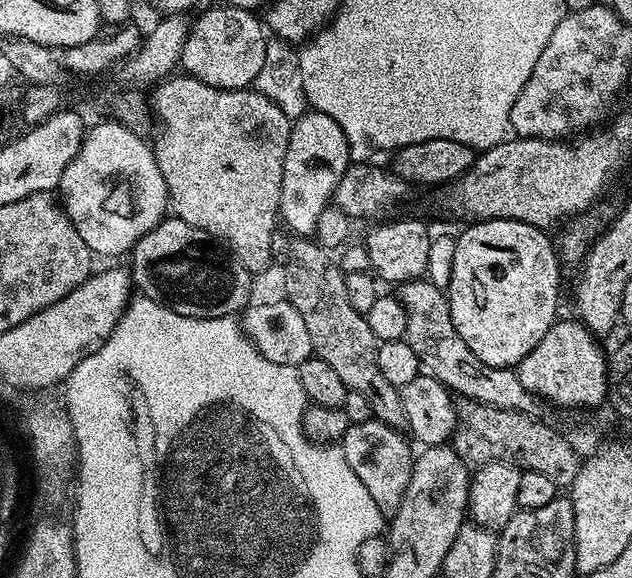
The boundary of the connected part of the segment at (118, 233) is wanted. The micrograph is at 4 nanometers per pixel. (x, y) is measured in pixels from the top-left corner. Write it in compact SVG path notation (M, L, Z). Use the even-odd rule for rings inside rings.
M116 122L97 124L85 133L85 141L81 144L79 154L63 170L63 178L59 185L60 203L63 205L69 221L79 230L79 238L87 242L89 249L98 257L121 256L133 251L137 242L148 231L167 216L169 208L169 191L165 185L163 174L153 157L152 147L141 141L142 137Z

